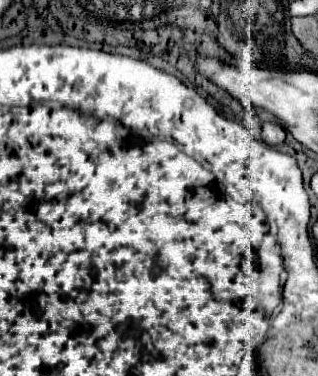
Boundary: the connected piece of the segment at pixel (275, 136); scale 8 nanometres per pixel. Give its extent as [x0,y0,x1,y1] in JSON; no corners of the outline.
[262,123,286,147]

